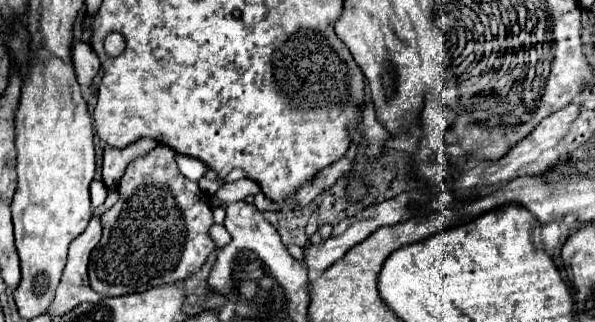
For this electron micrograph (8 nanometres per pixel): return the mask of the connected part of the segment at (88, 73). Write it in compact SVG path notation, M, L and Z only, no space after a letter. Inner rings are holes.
M75 41L71 47L71 59L75 65L75 73L77 73L77 81L83 89L89 87L91 79L99 73L99 57L93 53L91 45L85 41Z

